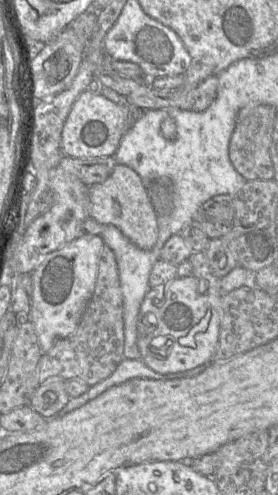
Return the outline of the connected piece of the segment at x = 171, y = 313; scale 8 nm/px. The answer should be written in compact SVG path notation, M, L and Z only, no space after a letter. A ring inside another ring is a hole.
M194 276L176 277L163 286L150 288L143 299L138 317L141 323L137 346L141 360L157 373L184 372L213 362L219 341L222 294L201 294L198 287L199 279ZM158 336L170 339L170 350L165 358L151 351L150 342Z

